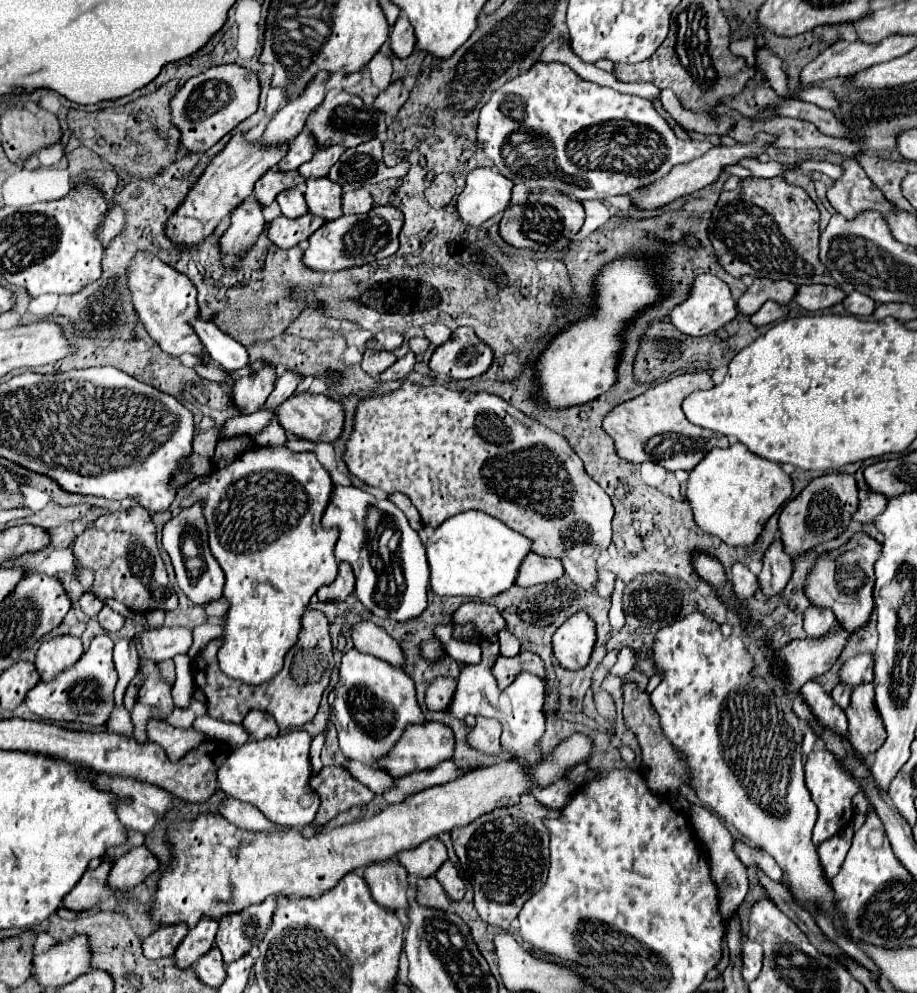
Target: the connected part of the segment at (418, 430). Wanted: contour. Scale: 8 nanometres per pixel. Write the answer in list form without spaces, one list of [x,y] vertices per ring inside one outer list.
[[[403,382],[397,390],[391,392],[383,392],[383,394],[371,394],[369,398],[361,400],[355,408],[355,418],[353,418],[353,432],[345,444],[345,452],[343,452],[343,460],[349,468],[349,472],[353,476],[357,476],[359,480],[363,480],[365,484],[371,486],[379,486],[381,490],[385,490],[387,494],[391,492],[403,492],[411,498],[411,502],[415,504],[415,508],[421,514],[421,520],[427,528],[437,528],[441,526],[447,518],[465,512],[465,510],[481,510],[501,522],[505,522],[511,530],[517,530],[519,534],[523,534],[525,538],[529,538],[533,542],[535,554],[539,556],[551,556],[561,560],[565,574],[581,588],[593,588],[593,582],[597,578],[595,568],[597,568],[597,556],[601,550],[605,550],[611,542],[611,518],[613,518],[613,504],[611,498],[607,496],[607,492],[597,486],[593,482],[593,478],[585,472],[581,458],[573,452],[573,448],[567,444],[567,440],[563,436],[559,436],[557,432],[545,428],[543,424],[531,420],[529,416],[525,416],[523,412],[515,410],[513,406],[509,406],[505,400],[501,400],[499,396],[491,394],[491,392],[453,392],[445,386],[423,386],[423,384],[413,384],[413,382]]]

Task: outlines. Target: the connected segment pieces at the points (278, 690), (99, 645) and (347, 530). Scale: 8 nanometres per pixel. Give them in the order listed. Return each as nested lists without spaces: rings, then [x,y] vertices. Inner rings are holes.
[[[307,610],[301,618],[301,632],[295,642],[295,646],[285,656],[283,670],[271,678],[265,684],[251,686],[241,684],[233,678],[227,678],[219,670],[217,652],[223,646],[223,640],[211,640],[193,660],[191,660],[191,672],[195,686],[207,696],[209,702],[209,716],[233,724],[241,724],[245,714],[249,710],[263,710],[269,712],[281,730],[287,728],[301,728],[305,722],[311,722],[317,714],[321,694],[329,686],[331,672],[333,672],[333,650],[331,650],[331,638],[329,638],[329,624],[325,616],[317,610]]]
[[[107,634],[93,638],[91,646],[83,652],[77,664],[59,672],[49,682],[39,682],[29,690],[25,704],[41,720],[81,722],[89,726],[105,726],[113,712],[113,690],[117,684],[117,672],[113,666],[113,640]]]
[[[335,486],[333,498],[323,514],[323,526],[339,528],[339,540],[335,546],[335,558],[339,562],[349,562],[355,572],[357,600],[375,616],[391,618],[397,622],[407,622],[417,618],[427,608],[427,588],[429,588],[429,564],[425,556],[425,546],[421,544],[417,532],[409,526],[405,514],[389,500],[377,500],[375,496],[355,488],[355,486]],[[369,508],[377,508],[383,516],[389,516],[399,534],[399,542],[391,546],[391,556],[383,558],[369,548],[369,532],[365,518]]]

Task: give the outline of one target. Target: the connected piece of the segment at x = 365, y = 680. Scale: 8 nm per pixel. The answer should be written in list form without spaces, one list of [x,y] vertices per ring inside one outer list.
[[[355,648],[343,654],[339,682],[329,692],[329,706],[343,754],[349,760],[371,766],[377,766],[377,760],[395,746],[405,726],[425,722],[415,698],[413,680],[401,668],[393,668],[385,660],[361,654]]]

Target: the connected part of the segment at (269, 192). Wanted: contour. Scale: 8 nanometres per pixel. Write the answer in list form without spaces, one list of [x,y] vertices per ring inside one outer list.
[[[267,170],[255,184],[255,198],[261,200],[263,206],[269,206],[279,192],[305,184],[305,178],[295,170],[295,172],[281,172],[281,170]]]

